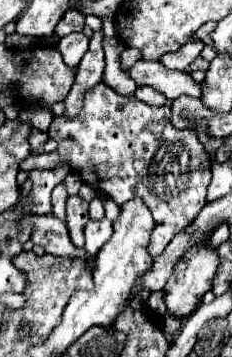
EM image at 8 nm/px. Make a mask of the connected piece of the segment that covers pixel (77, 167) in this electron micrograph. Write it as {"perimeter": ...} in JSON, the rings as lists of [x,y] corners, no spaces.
{"perimeter":[[[99,82],[85,94],[83,108],[75,118],[53,118],[49,136],[57,140],[57,150],[53,150],[51,154],[31,154],[21,162],[19,170],[31,172],[39,168],[55,170],[67,166],[71,174],[77,174],[97,194],[113,198],[119,206],[133,198],[141,198],[155,220],[155,228],[151,232],[149,242],[149,254],[153,258],[161,256],[161,252],[173,238],[173,232],[177,232],[177,228],[185,228],[185,224],[189,224],[189,220],[193,220],[193,216],[197,216],[197,212],[205,206],[205,192],[211,182],[211,164],[205,164],[205,146],[199,142],[197,134],[191,128],[177,130],[171,124],[169,106],[149,106],[135,96],[121,96],[105,82]]]}

